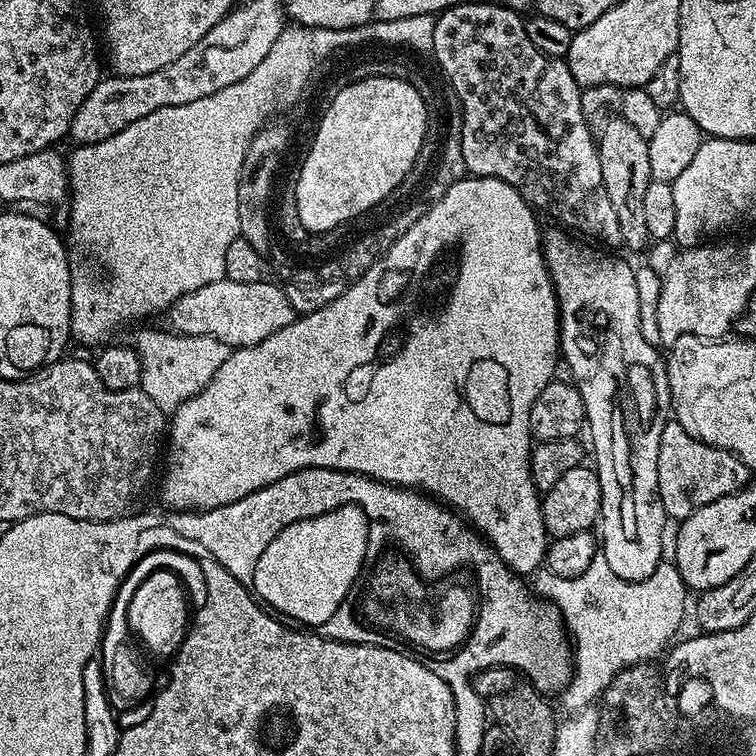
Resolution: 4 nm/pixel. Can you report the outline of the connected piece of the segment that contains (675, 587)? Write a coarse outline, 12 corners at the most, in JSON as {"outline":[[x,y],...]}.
{"outline":[[598,552],[564,579],[542,568],[574,649],[560,694],[591,707],[662,654],[686,610],[672,562],[614,574]]}

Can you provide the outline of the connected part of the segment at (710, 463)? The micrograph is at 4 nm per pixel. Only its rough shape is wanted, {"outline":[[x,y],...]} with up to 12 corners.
{"outline":[[675,422],[658,442],[667,519],[740,491],[750,470]]}

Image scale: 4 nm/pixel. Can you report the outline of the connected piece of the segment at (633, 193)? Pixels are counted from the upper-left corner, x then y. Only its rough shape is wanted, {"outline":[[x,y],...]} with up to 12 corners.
{"outline":[[617,114],[598,132],[623,247],[647,249],[648,137]]}

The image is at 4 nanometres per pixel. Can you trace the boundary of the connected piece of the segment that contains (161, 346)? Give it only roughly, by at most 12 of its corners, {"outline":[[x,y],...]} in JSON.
{"outline":[[140,332],[139,389],[166,414],[226,362],[209,336]]}

